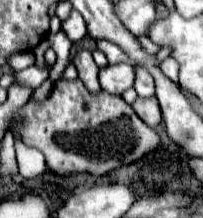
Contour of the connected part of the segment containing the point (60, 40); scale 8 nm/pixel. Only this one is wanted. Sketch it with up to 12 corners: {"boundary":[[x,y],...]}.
{"boundary":[[50,35],[58,61],[50,71],[50,81],[58,81],[70,61],[72,41],[64,35]]}

